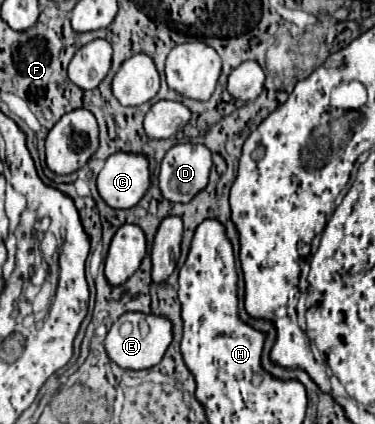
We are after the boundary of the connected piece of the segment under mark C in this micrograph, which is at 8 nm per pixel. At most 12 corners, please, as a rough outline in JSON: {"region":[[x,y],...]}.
{"region":[[113,153],[97,175],[115,209],[137,205],[149,189],[141,153]]}

